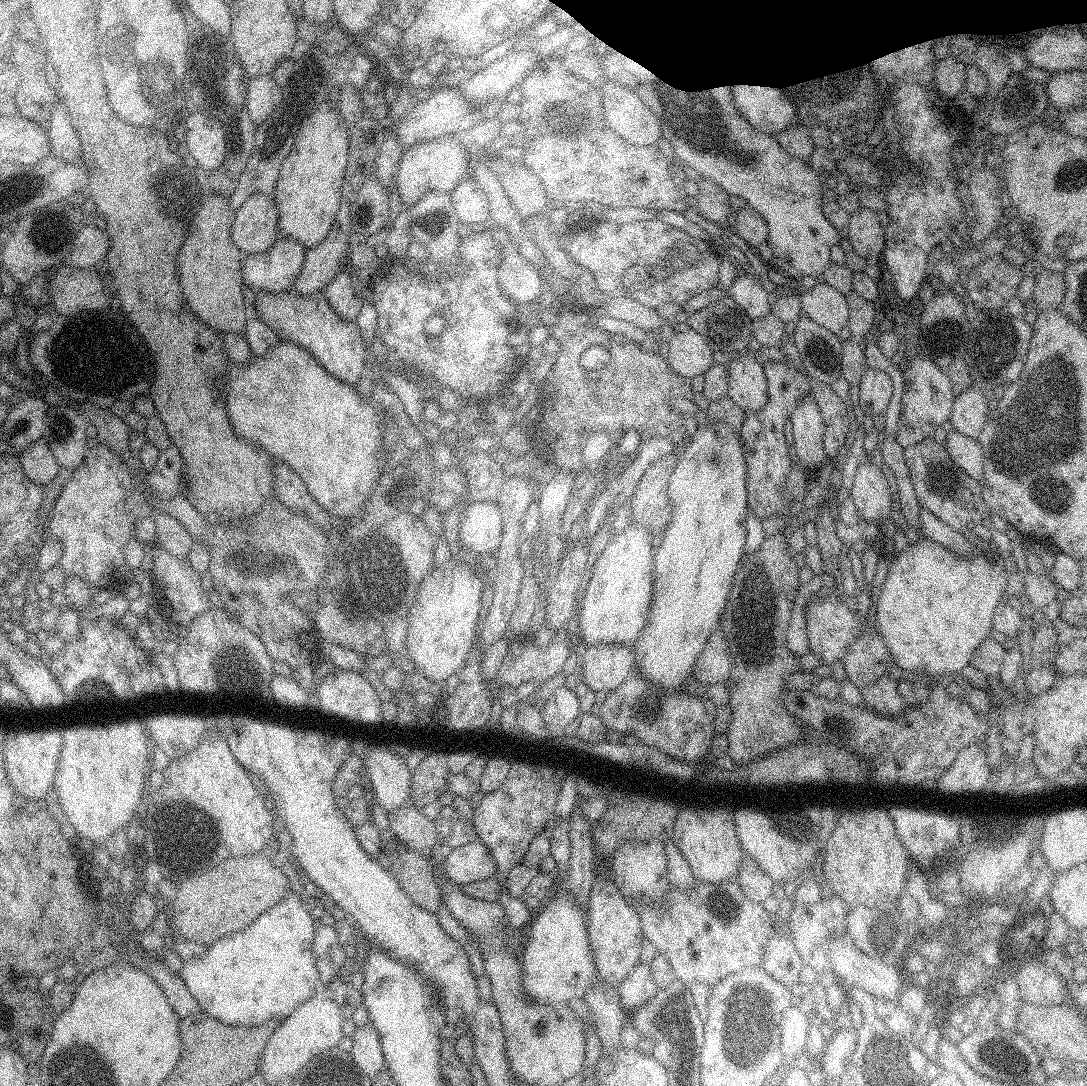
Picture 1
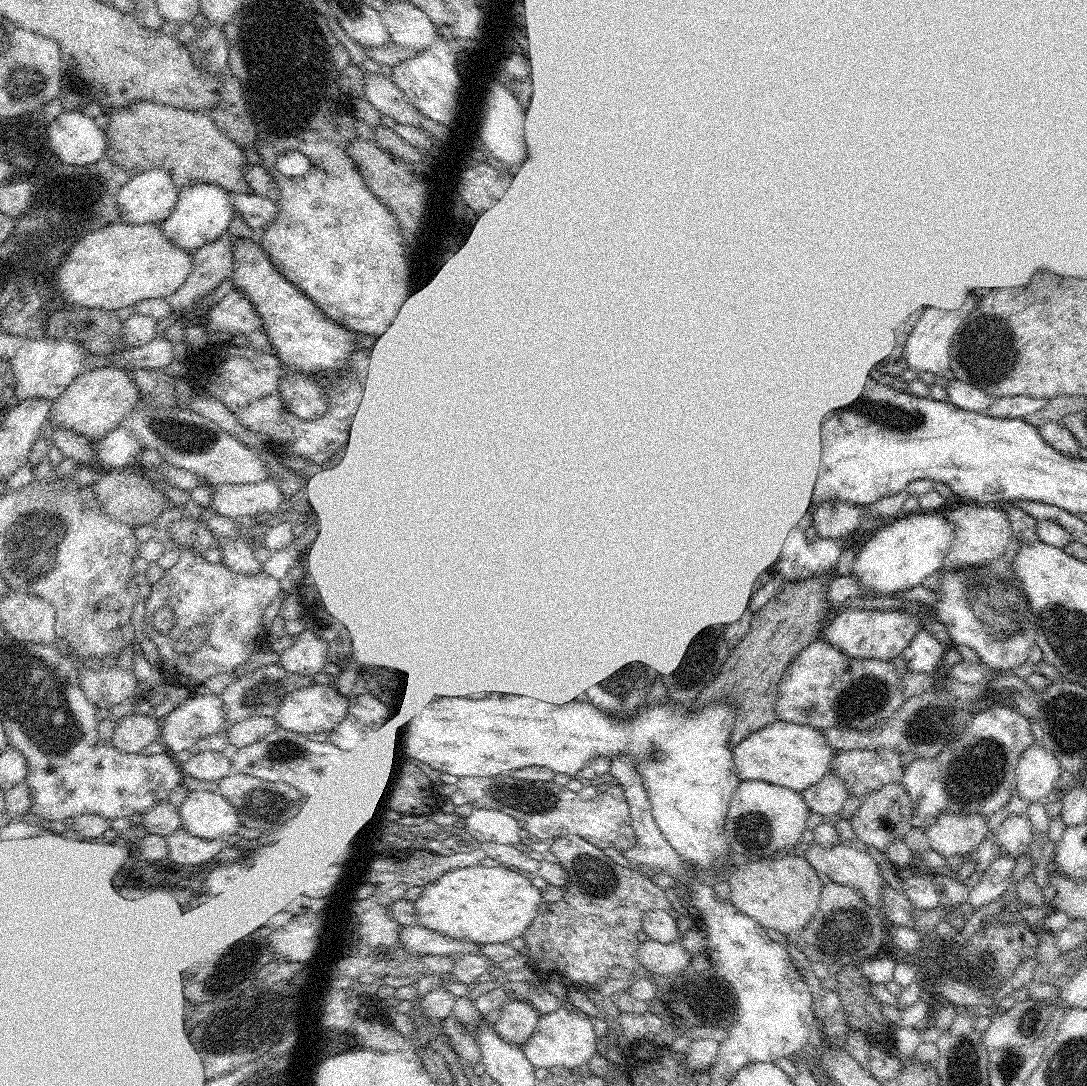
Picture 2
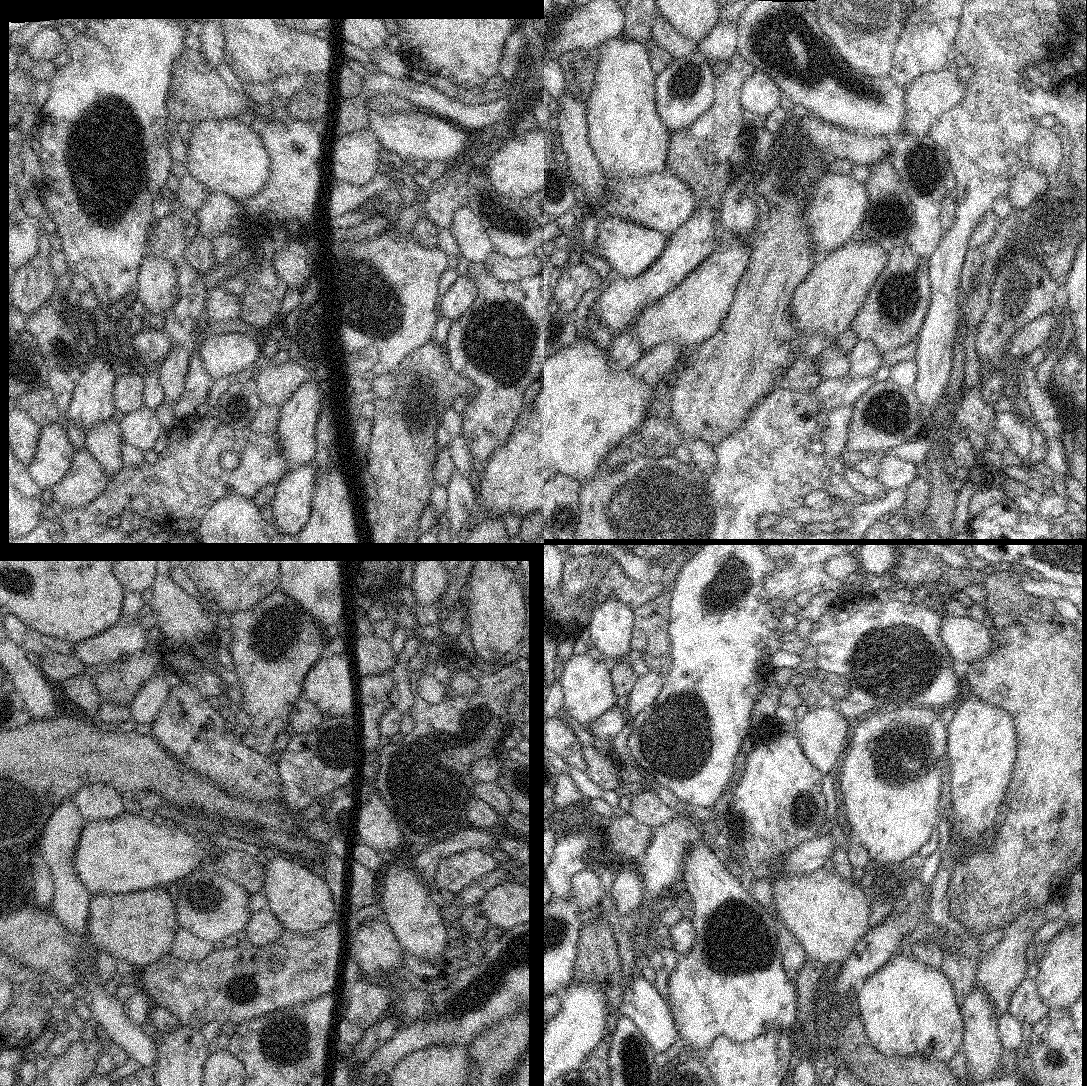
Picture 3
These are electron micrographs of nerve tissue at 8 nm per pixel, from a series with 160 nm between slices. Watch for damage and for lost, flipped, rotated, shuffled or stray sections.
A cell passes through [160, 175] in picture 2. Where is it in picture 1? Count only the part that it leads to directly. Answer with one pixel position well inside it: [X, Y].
[257, 225]

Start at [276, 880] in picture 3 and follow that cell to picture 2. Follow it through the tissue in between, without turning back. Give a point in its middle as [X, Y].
[782, 753]

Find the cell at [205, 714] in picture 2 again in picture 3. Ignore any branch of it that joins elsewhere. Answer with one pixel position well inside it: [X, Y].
[295, 431]

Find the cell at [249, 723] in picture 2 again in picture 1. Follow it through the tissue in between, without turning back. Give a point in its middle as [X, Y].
[771, 333]

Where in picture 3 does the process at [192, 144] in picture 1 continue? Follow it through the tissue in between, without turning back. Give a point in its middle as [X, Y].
[757, 93]

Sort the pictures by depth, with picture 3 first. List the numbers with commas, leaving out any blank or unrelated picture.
3, 1, 2

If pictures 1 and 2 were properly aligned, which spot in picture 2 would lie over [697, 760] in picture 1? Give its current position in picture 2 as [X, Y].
[619, 768]

